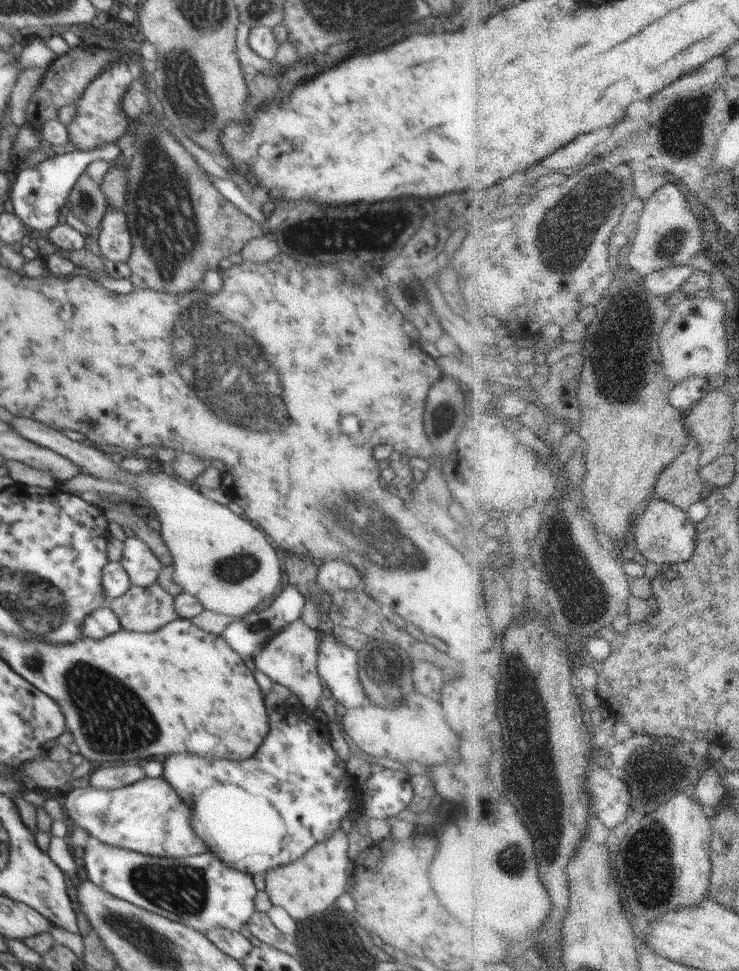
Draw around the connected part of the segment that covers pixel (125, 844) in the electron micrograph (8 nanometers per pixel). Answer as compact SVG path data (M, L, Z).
M146 777L119 789L75 784L68 790L63 806L67 817L78 827L77 830L88 832L104 844L158 858L188 858L209 852L188 822L190 804L180 800L164 777Z

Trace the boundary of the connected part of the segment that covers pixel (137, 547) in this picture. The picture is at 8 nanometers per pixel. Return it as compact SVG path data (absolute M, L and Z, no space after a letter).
M127 537L123 545L119 563L126 570L132 587L146 588L156 583L162 564L150 546L138 537Z

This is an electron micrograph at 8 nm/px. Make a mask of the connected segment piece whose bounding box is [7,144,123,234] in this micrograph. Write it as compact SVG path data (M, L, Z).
M102 144L96 150L88 150L88 152L78 152L66 148L60 154L52 155L44 162L40 162L38 166L24 168L16 176L10 198L7 200L12 201L13 211L27 228L37 234L47 234L52 228L59 225L60 210L62 210L62 206L68 204L68 196L70 196L72 187L78 182L78 177L85 172L88 164L94 160L116 160L122 154L121 148L116 144Z

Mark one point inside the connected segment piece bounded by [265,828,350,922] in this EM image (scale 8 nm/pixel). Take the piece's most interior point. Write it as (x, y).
(309, 885)

